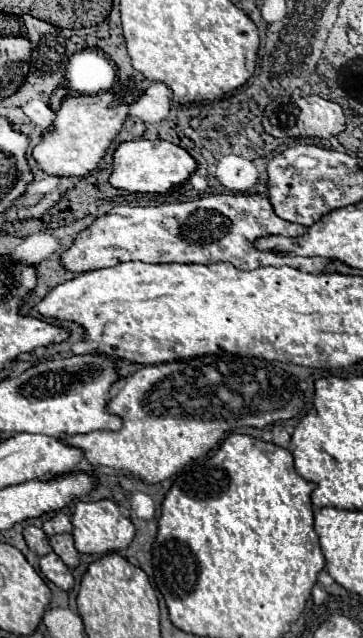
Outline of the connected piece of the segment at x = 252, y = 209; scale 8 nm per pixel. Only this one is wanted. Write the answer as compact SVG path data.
M218 194L218 196L208 196L208 198L200 198L192 202L174 202L174 204L146 206L146 208L114 206L108 214L98 216L86 230L82 230L76 236L72 246L60 254L60 262L66 268L66 272L76 272L76 274L116 266L120 262L130 262L130 260L140 260L140 262L150 262L150 264L178 262L178 264L204 264L204 266L230 262L238 270L254 270L258 266L290 266L302 272L318 274L330 262L328 258L292 258L292 256L274 254L274 252L260 252L254 248L254 240L260 236L270 236L270 234L302 236L304 232L306 232L304 226L278 218L268 198L258 196L258 194Z

